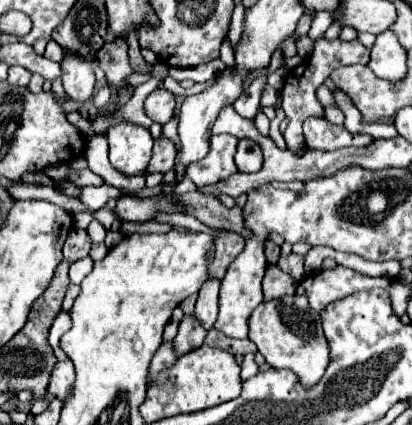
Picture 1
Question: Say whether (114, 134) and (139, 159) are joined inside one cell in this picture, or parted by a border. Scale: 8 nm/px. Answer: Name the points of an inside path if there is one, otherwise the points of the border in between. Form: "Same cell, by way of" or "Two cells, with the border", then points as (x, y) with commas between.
Same cell, by way of (135, 157)

